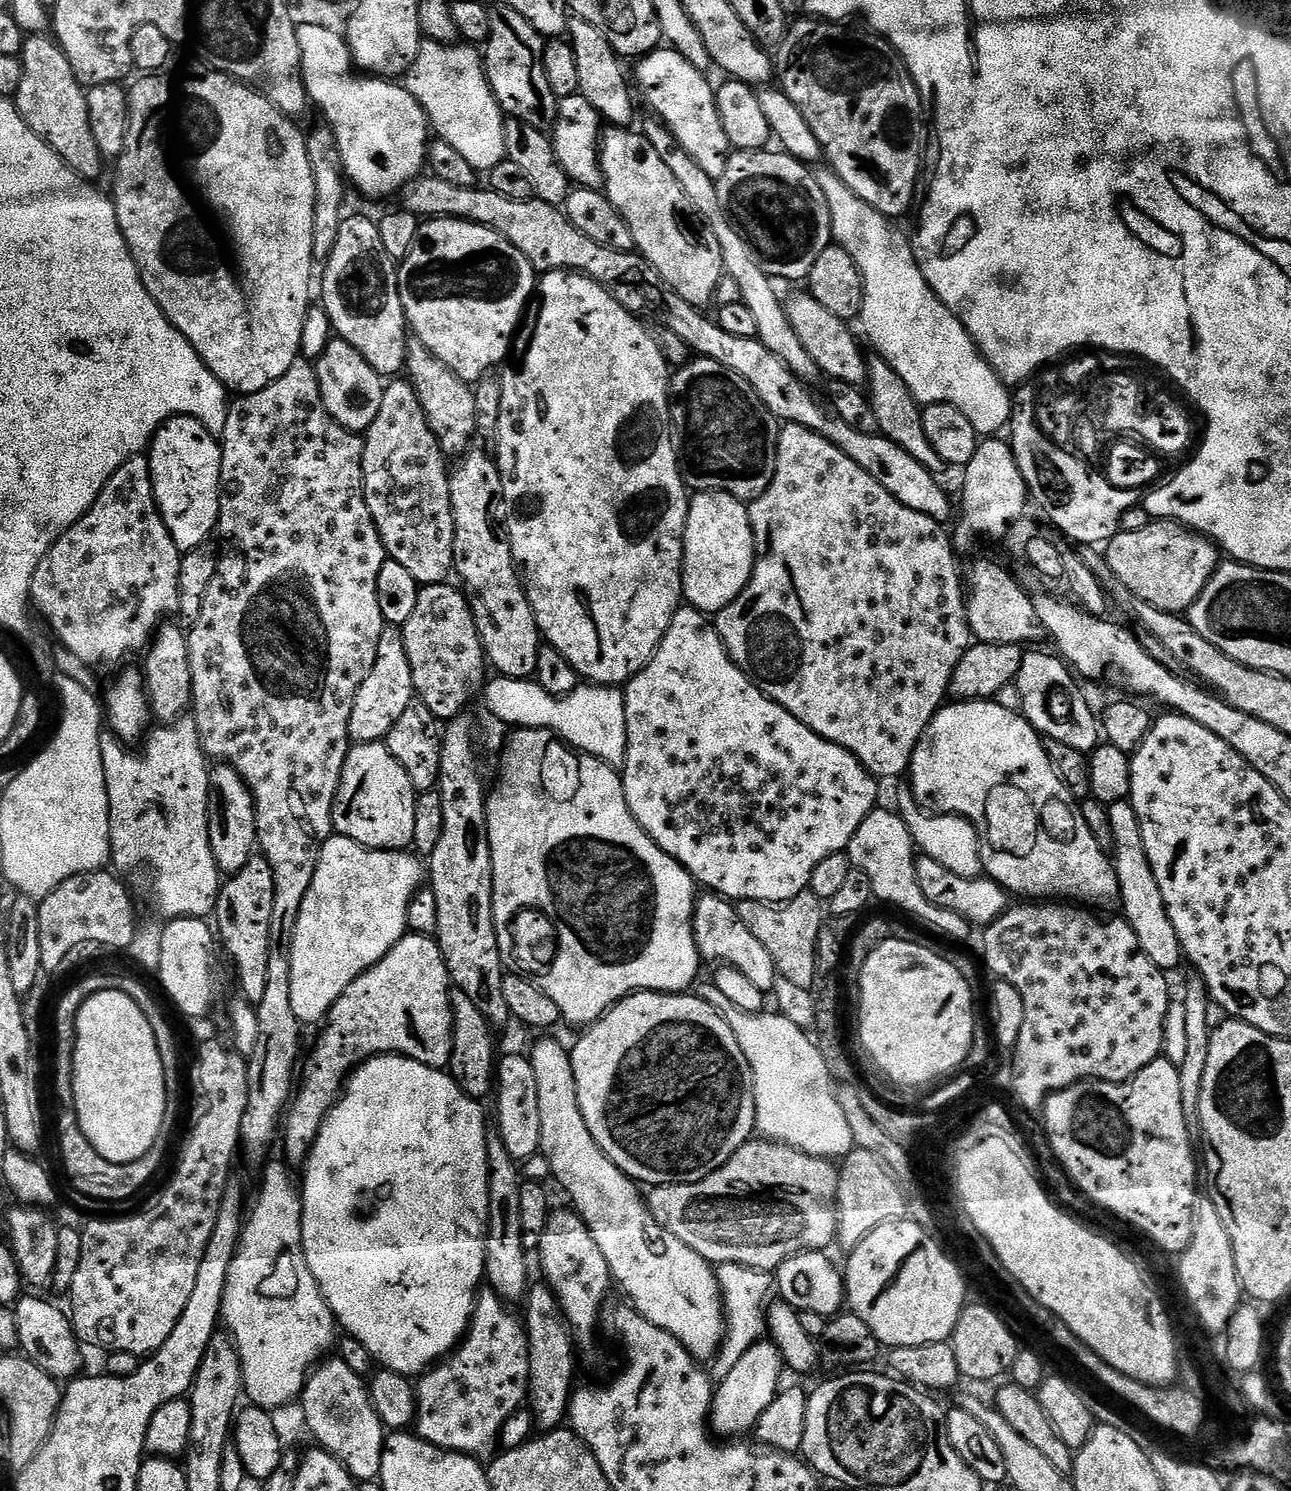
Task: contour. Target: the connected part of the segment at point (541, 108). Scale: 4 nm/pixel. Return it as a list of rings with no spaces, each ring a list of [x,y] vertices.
[[[503,2],[489,7],[490,38],[482,52],[484,70],[488,73],[488,84],[496,95],[500,109],[513,120],[521,120],[534,126],[539,132],[551,133],[556,125],[557,99],[550,82],[546,79],[546,70],[542,66],[542,54],[545,37],[530,26],[518,10],[506,6]]]

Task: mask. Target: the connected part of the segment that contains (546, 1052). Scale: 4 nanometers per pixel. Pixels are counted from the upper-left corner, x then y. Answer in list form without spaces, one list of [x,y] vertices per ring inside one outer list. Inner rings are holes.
[[[550,1038],[550,1040],[537,1039],[531,1046],[530,1059],[534,1066],[534,1074],[538,1078],[538,1112],[542,1114],[542,1142],[540,1143],[540,1152],[544,1159],[548,1161],[548,1167],[554,1180],[556,1176],[557,1182],[568,1191],[568,1196],[572,1199],[572,1201],[570,1201],[571,1207],[579,1212],[580,1217],[584,1219],[586,1226],[590,1230],[590,1234],[594,1234],[594,1242],[598,1242],[598,1250],[602,1250],[602,1255],[606,1257],[606,1262],[612,1271],[613,1281],[615,1281],[619,1287],[620,1284],[624,1287],[625,1292],[628,1294],[629,1298],[632,1299],[629,1300],[631,1307],[635,1308],[637,1312],[641,1312],[654,1326],[658,1326],[670,1334],[674,1334],[674,1338],[678,1338],[678,1342],[682,1342],[682,1346],[686,1346],[686,1350],[695,1360],[701,1362],[711,1361],[720,1351],[725,1335],[724,1299],[721,1296],[717,1269],[709,1264],[707,1260],[703,1260],[694,1250],[690,1250],[690,1246],[686,1246],[686,1242],[674,1238],[674,1234],[670,1234],[670,1230],[666,1230],[656,1221],[655,1211],[650,1210],[649,1205],[648,1208],[644,1205],[644,1196],[639,1192],[641,1189],[638,1187],[637,1181],[633,1180],[632,1177],[628,1176],[618,1166],[614,1166],[614,1162],[610,1162],[610,1158],[607,1154],[596,1145],[594,1138],[590,1134],[590,1130],[586,1126],[586,1118],[582,1118],[582,1110],[578,1107],[578,1094],[576,1093],[576,1083],[574,1082],[574,1070],[572,1069],[570,1052],[564,1049],[556,1038]]]

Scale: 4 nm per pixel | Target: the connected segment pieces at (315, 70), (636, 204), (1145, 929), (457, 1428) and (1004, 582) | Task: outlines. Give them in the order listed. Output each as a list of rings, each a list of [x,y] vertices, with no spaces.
[[[302,25],[296,29],[296,37],[298,38],[298,46],[300,47],[300,74],[304,77],[304,89],[308,92],[308,99],[313,105],[316,104],[324,111],[327,127],[331,128],[333,134],[338,138],[338,150],[340,157],[344,163],[344,175],[364,196],[392,196],[403,193],[404,187],[410,181],[417,179],[425,171],[428,162],[428,146],[430,143],[430,125],[428,123],[428,115],[424,113],[424,108],[411,94],[409,94],[407,87],[398,85],[388,78],[365,78],[363,75],[354,73],[354,65],[352,62],[352,55],[348,49],[347,39],[343,35],[334,34],[331,30],[326,30],[325,27],[317,27],[310,25]]]
[[[609,127],[603,133],[600,142],[600,165],[604,175],[602,191],[630,226],[630,234],[634,234],[639,255],[643,256],[654,270],[658,270],[660,277],[678,295],[686,298],[686,302],[690,302],[695,308],[707,309],[707,304],[713,303],[718,282],[725,276],[718,238],[714,238],[707,224],[701,220],[700,213],[686,198],[682,186],[678,186],[674,174],[670,174],[670,166],[662,162],[658,150],[654,150],[654,146],[650,146],[650,142],[639,131],[632,131],[631,127]]]
[[[1128,800],[1107,805],[1110,822],[1110,834],[1114,849],[1114,867],[1120,894],[1119,907],[1124,907],[1123,919],[1138,934],[1138,946],[1154,962],[1154,966],[1171,970],[1182,964],[1182,953],[1178,934],[1174,934],[1174,922],[1166,914],[1166,906],[1162,902],[1162,890],[1158,890],[1158,878],[1154,878],[1154,870],[1150,866],[1150,858],[1146,858],[1146,850],[1142,842],[1142,826],[1138,822],[1138,814],[1134,814],[1134,806]]]
[[[493,1290],[477,1295],[474,1319],[470,1331],[462,1343],[447,1358],[419,1377],[416,1394],[415,1435],[448,1452],[466,1452],[470,1456],[484,1458],[501,1439],[510,1414],[521,1411],[528,1399],[530,1382],[530,1350],[525,1321],[511,1312],[509,1301]]]
[[[980,560],[976,565],[972,568],[972,588],[967,589],[966,592],[966,607],[968,610],[968,627],[972,629],[973,637],[981,644],[1019,644],[1021,646],[1028,646],[1031,640],[1044,640],[1046,633],[1044,631],[1044,627],[1042,626],[1042,622],[1038,620],[1037,611],[1034,610],[1034,602],[1032,601],[1032,596],[1029,593],[1024,593],[1024,588],[1019,584],[1018,581],[1015,580],[1014,577],[1011,576],[1010,573],[1007,572],[1006,569],[1003,568],[1000,564],[995,564],[992,560]]]

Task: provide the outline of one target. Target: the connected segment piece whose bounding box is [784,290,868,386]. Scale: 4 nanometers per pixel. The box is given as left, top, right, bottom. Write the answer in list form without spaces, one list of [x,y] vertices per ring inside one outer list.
[[[806,290],[796,292],[792,297],[787,297],[784,309],[790,318],[790,326],[794,326],[794,334],[802,341],[802,346],[814,358],[816,365],[820,367],[821,373],[829,381],[841,380],[847,384],[857,386],[867,385],[868,382],[868,356],[860,349],[856,336],[851,332],[849,321],[838,318],[822,306]]]

